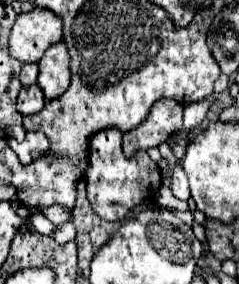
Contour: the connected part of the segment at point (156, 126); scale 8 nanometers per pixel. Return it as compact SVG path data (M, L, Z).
M158 100L152 106L148 118L138 128L124 134L122 138L124 154L132 156L136 150L148 150L152 146L158 146L180 130L182 130L182 104L176 104L176 100Z

